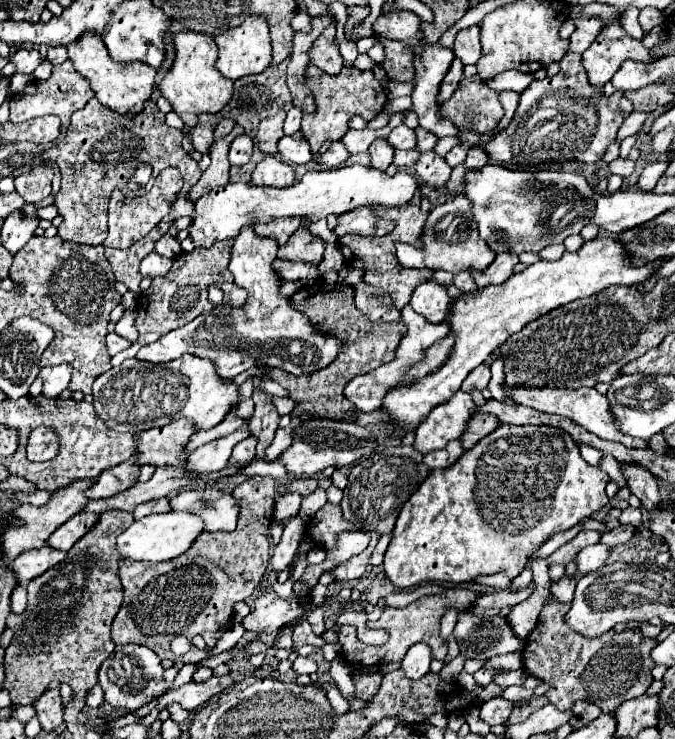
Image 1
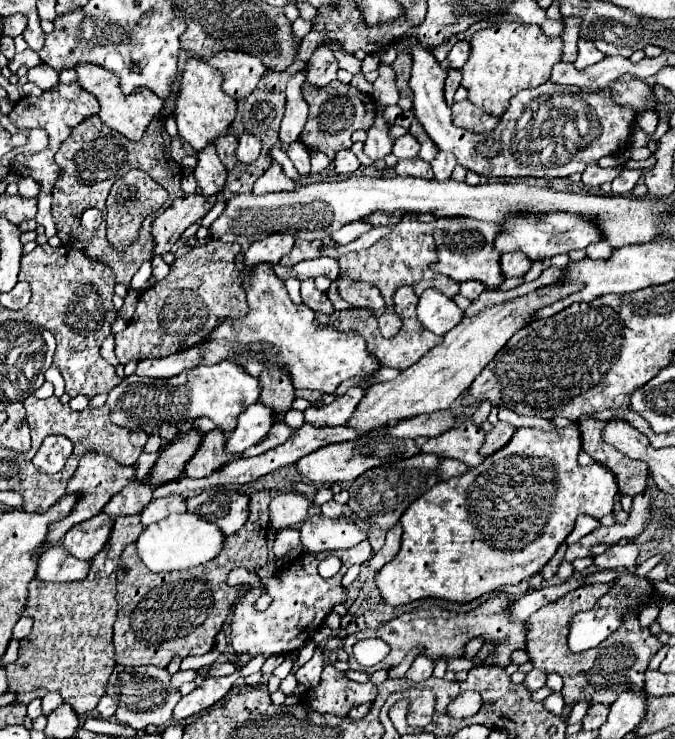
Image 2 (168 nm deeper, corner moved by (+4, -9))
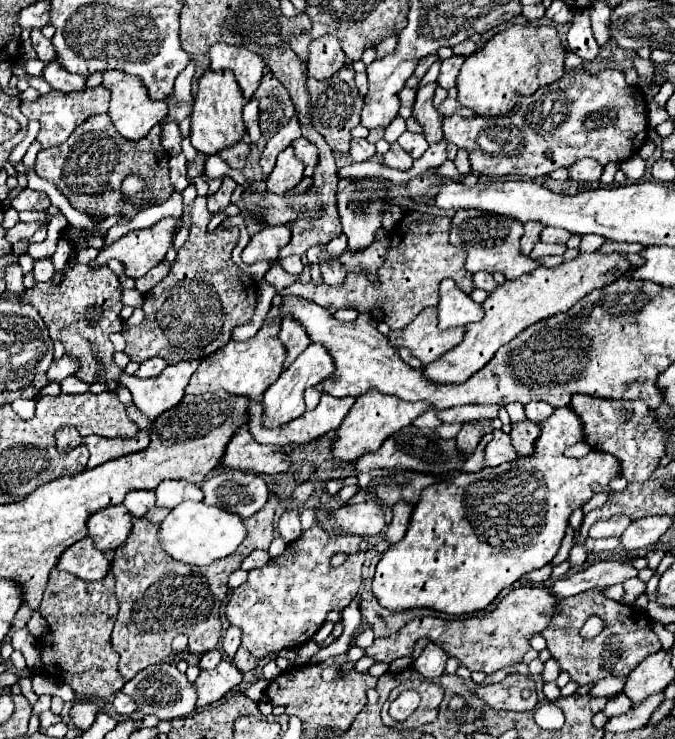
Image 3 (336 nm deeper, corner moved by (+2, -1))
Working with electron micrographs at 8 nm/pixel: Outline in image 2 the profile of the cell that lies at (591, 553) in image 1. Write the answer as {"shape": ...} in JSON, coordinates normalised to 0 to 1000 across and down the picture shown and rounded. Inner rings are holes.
{"shape":[[[911,736],[911,739],[899,742],[893,750],[879,752],[879,766],[884,766],[887,771],[914,771],[914,769],[938,771],[944,750],[947,750],[947,744],[941,736],[929,736],[929,739]]]}

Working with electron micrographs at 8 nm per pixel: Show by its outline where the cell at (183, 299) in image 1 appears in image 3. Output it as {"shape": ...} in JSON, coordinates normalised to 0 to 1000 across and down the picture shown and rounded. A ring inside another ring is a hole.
{"shape":[[[292,265],[280,276],[280,290],[286,292],[283,306],[280,306],[280,319],[274,330],[265,336],[250,373],[244,373],[230,390],[224,390],[215,398],[212,436],[200,444],[182,441],[179,452],[188,460],[185,479],[197,490],[209,493],[212,487],[227,484],[227,482],[247,487],[247,493],[262,493],[268,487],[286,487],[286,484],[304,484],[321,476],[324,471],[330,471],[342,460],[345,444],[366,438],[375,428],[375,417],[381,409],[381,384],[378,379],[363,373],[342,352],[342,341],[354,327],[354,309],[319,309],[316,314],[307,314],[307,303],[313,298],[313,287],[307,284],[307,265]]]}

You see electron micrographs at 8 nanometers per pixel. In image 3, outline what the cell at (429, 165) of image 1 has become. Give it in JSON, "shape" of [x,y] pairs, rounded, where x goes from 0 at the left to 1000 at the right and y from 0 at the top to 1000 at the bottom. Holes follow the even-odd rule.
{"shape":[[[582,192],[579,200],[573,203],[573,208],[567,211],[567,219],[576,225],[576,227],[588,227],[588,230],[606,230],[612,217],[609,211],[603,211],[603,206],[588,195]]]}

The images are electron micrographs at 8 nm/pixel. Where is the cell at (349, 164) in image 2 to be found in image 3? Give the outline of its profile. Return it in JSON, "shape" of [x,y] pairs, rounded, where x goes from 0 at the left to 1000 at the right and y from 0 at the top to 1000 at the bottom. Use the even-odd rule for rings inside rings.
{"shape":[[[523,189],[517,211],[523,219],[538,219],[556,211],[556,195],[547,195],[544,189]]]}

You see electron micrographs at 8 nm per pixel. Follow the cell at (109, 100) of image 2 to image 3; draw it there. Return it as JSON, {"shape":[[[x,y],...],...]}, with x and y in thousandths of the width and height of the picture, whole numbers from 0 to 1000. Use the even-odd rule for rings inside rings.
{"shape":[[[153,97],[153,116],[164,124],[164,143],[161,157],[167,162],[167,171],[173,179],[188,189],[209,189],[221,181],[221,176],[233,168],[241,168],[241,162],[250,154],[250,146],[244,138],[230,138],[218,130],[218,119],[203,103],[179,100],[179,97]]]}

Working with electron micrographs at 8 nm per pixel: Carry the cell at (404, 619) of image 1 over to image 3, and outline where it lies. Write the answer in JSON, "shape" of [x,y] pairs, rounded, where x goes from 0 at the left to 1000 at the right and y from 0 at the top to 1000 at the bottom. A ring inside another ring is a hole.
{"shape":[[[772,793],[754,801],[739,820],[727,831],[698,834],[686,839],[653,839],[653,836],[615,836],[603,847],[597,847],[588,858],[576,863],[559,863],[550,877],[541,880],[544,888],[556,888],[559,896],[582,896],[597,888],[609,888],[618,866],[636,863],[639,869],[659,877],[665,888],[674,888],[683,901],[692,901],[698,909],[710,907],[719,912],[730,912],[742,904],[772,896],[775,885],[787,877],[784,861],[810,850],[816,836],[822,834],[822,823],[828,809],[804,793]]]}

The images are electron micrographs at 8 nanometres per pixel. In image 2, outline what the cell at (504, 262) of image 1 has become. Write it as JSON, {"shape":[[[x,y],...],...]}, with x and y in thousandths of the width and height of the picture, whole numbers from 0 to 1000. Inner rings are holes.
{"shape":[[[754,341],[754,344],[742,346],[742,371],[745,371],[745,376],[775,373],[784,363],[787,363],[787,355],[772,341]]]}

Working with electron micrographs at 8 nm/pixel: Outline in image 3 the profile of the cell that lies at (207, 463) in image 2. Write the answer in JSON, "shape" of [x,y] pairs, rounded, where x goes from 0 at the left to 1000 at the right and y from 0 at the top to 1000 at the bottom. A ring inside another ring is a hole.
{"shape":[[[360,576],[354,585],[348,585],[342,601],[336,601],[330,631],[378,641],[416,641],[428,636],[431,620],[419,612],[416,604],[390,604],[378,598],[369,579]]]}

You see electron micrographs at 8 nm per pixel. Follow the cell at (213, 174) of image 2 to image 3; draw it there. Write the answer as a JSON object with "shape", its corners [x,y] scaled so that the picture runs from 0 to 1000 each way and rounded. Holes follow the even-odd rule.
{"shape":[[[330,238],[330,252],[324,254],[321,263],[310,265],[310,273],[307,273],[313,290],[319,290],[319,287],[324,287],[324,284],[333,284],[333,281],[342,276],[342,263],[345,263],[348,252],[351,252],[351,249],[348,249],[339,238]]]}

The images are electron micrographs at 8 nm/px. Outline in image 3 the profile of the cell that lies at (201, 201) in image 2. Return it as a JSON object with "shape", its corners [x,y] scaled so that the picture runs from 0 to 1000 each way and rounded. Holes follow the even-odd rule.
{"shape":[[[241,295],[224,309],[191,314],[179,325],[153,336],[144,349],[132,355],[132,360],[150,363],[159,360],[164,349],[170,349],[182,357],[182,371],[188,376],[209,376],[244,349],[253,333],[259,303],[262,295]]]}

